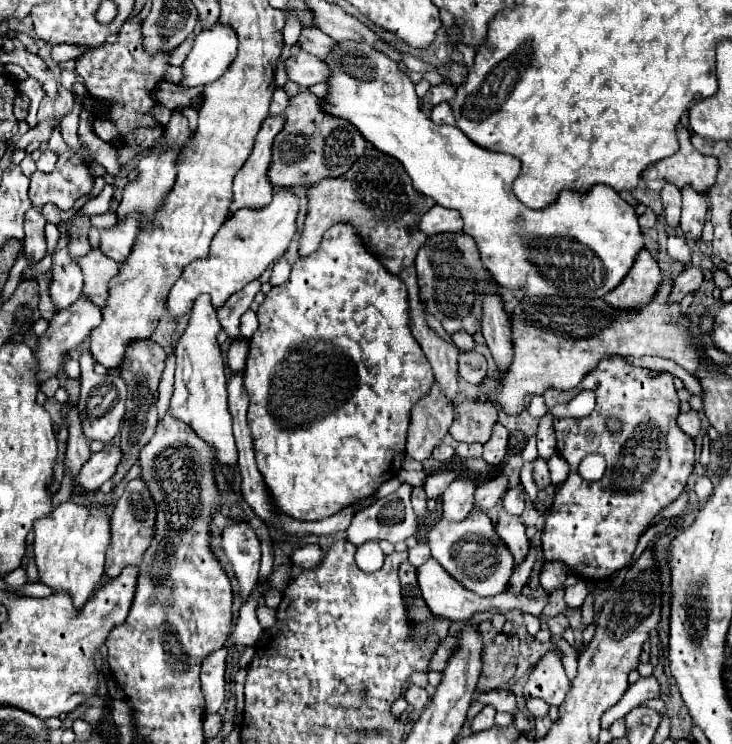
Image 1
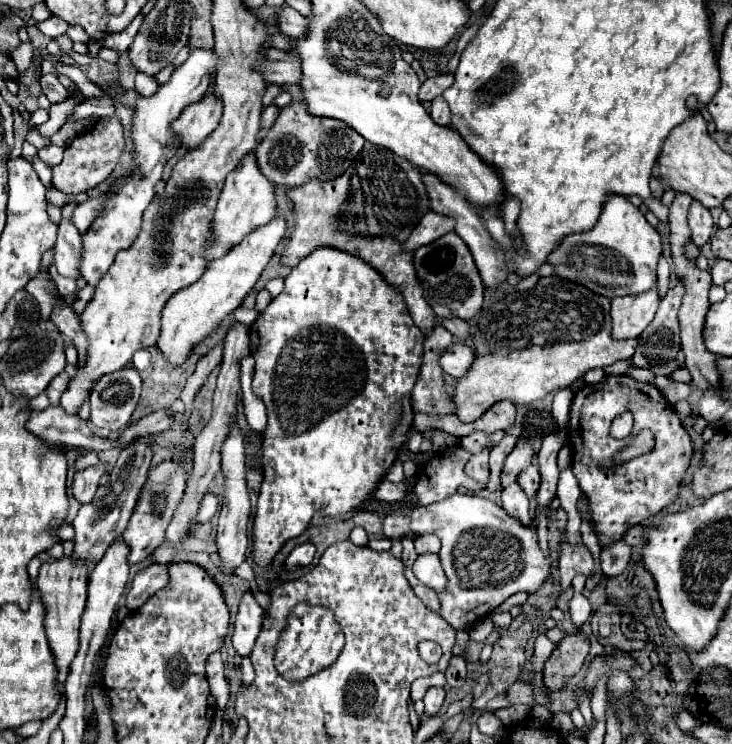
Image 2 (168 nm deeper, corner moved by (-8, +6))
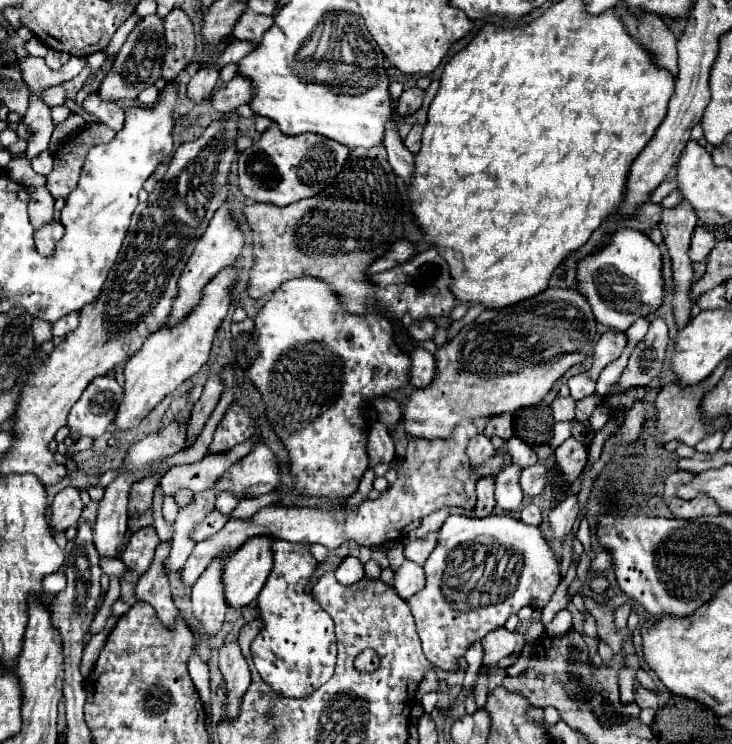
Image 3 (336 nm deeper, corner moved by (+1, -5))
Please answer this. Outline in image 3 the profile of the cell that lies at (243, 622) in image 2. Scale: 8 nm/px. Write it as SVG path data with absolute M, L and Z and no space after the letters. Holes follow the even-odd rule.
M226 641L220 647L218 661L220 661L220 671L224 675L224 681L226 681L226 691L228 691L228 705L226 705L224 715L234 717L238 715L240 697L250 685L250 669L236 641Z

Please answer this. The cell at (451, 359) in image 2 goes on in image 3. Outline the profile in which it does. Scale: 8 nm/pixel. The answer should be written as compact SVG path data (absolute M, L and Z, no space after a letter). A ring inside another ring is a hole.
M414 349L410 357L412 357L410 383L416 387L428 387L436 377L436 369L438 369L436 357L426 349Z

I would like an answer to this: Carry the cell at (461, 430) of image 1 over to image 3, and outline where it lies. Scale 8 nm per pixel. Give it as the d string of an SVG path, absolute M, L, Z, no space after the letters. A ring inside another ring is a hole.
M500 413L492 415L484 427L486 437L500 437L500 439L510 439L514 435L514 417L510 413Z

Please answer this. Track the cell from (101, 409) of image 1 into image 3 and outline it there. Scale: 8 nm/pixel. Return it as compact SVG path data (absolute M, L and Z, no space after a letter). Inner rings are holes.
M98 377L90 387L82 393L82 399L72 407L68 415L68 427L70 437L66 437L64 445L74 445L74 433L88 435L88 437L100 437L106 433L106 429L114 423L118 407L122 403L124 389L118 385L114 377Z

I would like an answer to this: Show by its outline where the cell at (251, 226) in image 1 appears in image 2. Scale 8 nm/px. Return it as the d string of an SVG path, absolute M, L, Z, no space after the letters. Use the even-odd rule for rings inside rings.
M275 216L267 226L251 232L241 244L231 248L223 258L209 262L207 270L195 284L171 296L171 300L165 304L161 312L161 332L155 344L167 356L171 366L181 366L191 354L191 350L197 344L201 344L221 324L221 320L227 314L235 312L241 306L241 302L255 286L261 272L265 270L267 262L271 260L273 250L283 240L285 230L287 230L285 220L281 216Z

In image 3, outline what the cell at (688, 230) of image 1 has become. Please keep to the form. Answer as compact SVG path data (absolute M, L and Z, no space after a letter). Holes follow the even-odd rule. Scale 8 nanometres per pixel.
M696 225L694 233L692 233L692 243L690 243L690 249L688 249L688 257L692 261L704 261L712 249L714 249L712 229L706 227L706 225Z

